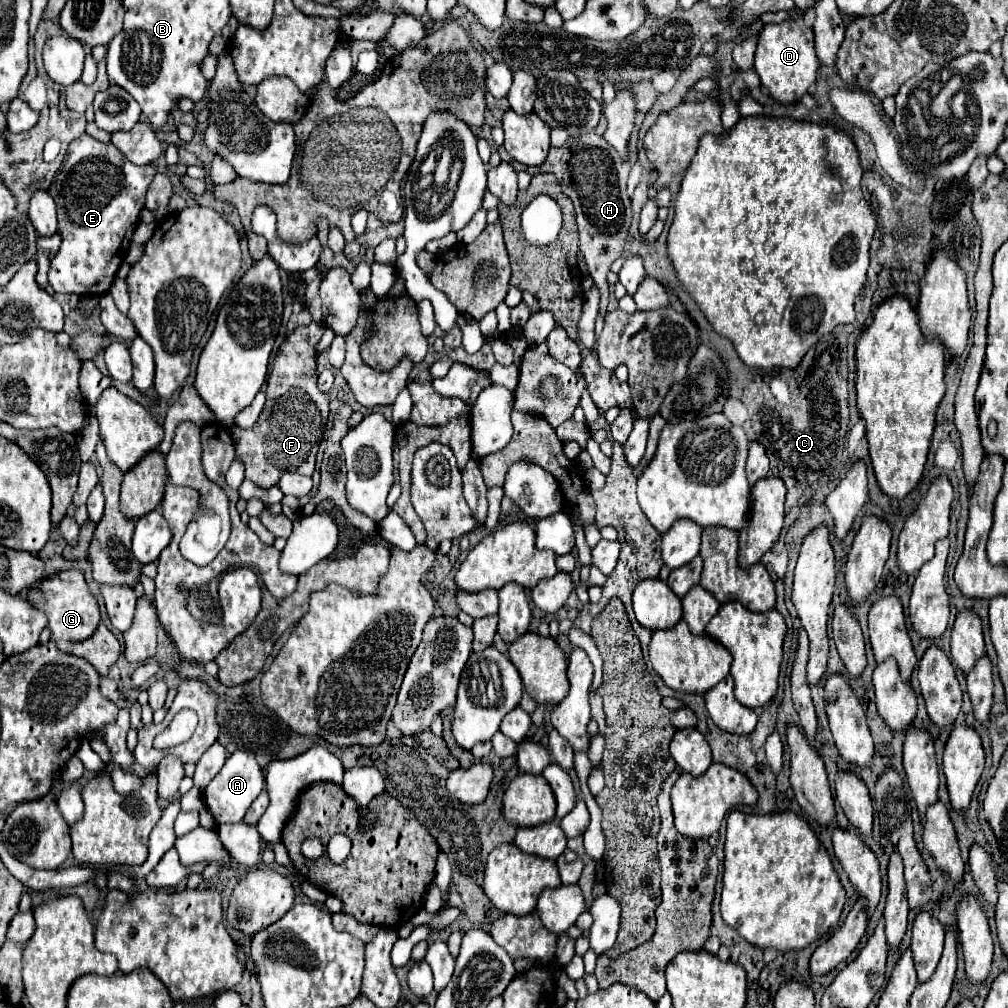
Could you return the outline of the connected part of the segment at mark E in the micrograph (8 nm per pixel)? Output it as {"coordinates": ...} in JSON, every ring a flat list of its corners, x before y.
{"coordinates":[[83,134,75,138,69,148,67,156,63,160,63,166,59,168,53,184,51,194,57,204,57,216,59,216,59,234,63,238,61,250,51,262,49,270,49,284,55,292,63,294,77,294,77,296,103,296,109,292,115,274,127,256,127,248,133,236,133,230,139,224,139,214,145,208,145,192,155,176,155,166,137,166,131,164,125,154,115,148,111,142,99,142,91,138,89,134]]}

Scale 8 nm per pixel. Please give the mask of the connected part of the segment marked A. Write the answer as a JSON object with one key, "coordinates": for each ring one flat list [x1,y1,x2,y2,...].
{"coordinates":[[237,750,227,758,221,772,205,788,205,806,209,808,217,826,225,824,225,822,241,822,243,816,247,814,249,806,253,804,253,800,259,796,259,792,263,788,265,788,265,776,263,776,263,770,257,764,255,756,245,750]]}

